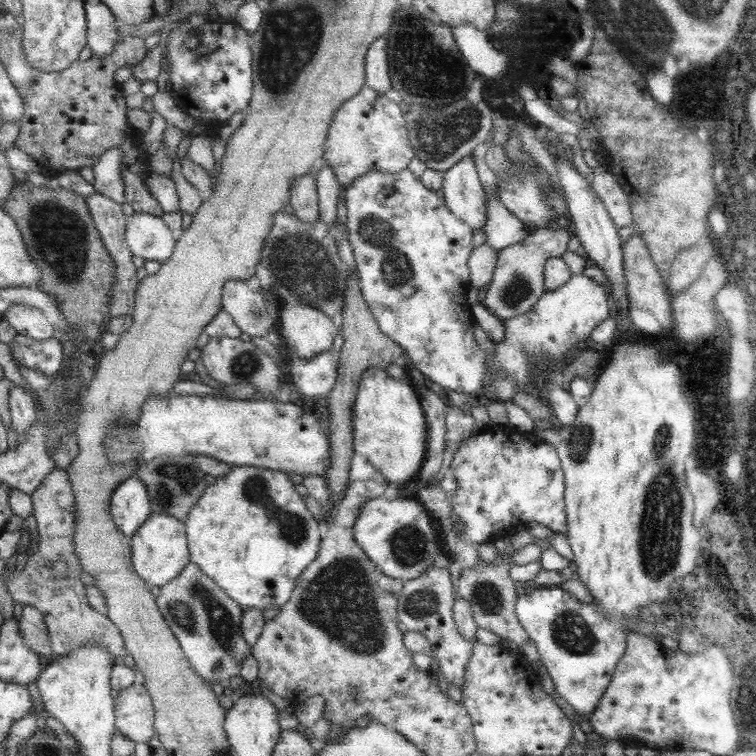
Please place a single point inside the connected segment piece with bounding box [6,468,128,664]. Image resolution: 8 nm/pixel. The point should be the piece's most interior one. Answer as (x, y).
(51, 580)

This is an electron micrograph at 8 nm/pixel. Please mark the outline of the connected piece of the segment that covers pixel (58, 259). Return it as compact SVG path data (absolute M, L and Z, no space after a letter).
M16 181L11 194L1 205L14 219L24 235L29 254L35 259L43 273L43 282L39 289L51 297L59 299L59 307L65 315L65 321L75 323L85 331L89 343L94 345L101 339L102 326L109 315L109 304L113 299L113 283L115 283L114 260L105 246L104 239L96 227L92 213L88 207L88 199L62 187L34 187L29 182Z

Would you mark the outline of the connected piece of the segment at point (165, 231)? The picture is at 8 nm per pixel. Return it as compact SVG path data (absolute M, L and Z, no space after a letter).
M135 212L128 218L126 241L134 256L162 264L173 256L178 239L162 217Z

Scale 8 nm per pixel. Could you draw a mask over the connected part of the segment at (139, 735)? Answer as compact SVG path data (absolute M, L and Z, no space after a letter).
M142 681L118 690L114 700L116 727L135 742L151 742L156 731L156 707Z

